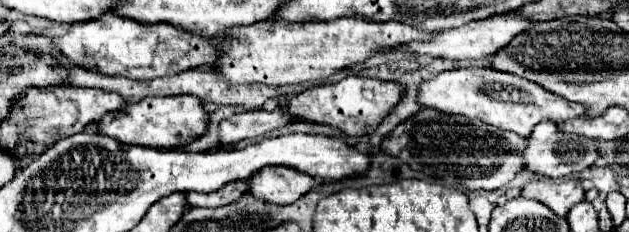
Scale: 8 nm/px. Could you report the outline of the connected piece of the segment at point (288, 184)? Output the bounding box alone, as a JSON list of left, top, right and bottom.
[249,166,315,204]

